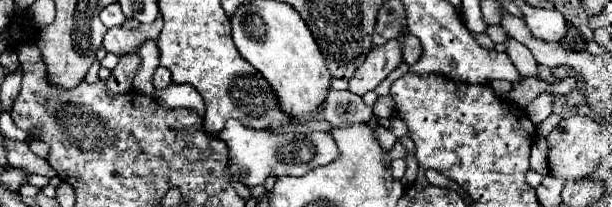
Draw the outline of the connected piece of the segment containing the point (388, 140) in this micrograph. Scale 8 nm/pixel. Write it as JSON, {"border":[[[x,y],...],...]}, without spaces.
{"border":[[[374,117],[370,122],[375,127],[375,134],[377,135],[381,147],[387,151],[390,150],[396,143],[397,137],[395,137],[389,130],[382,127],[378,123],[377,118]]]}

